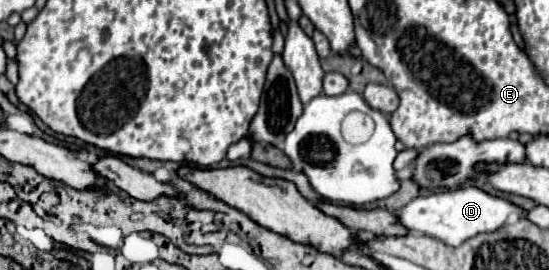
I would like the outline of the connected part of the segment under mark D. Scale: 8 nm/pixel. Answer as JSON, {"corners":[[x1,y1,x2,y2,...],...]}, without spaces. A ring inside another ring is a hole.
{"corners":[[465,186,457,190,445,190,445,192,433,192,429,196,419,196,405,208,399,208,395,214,399,216,401,224,407,226,411,232,421,232,425,236,433,236,437,240,443,240,449,246,459,246,465,240,469,240,475,234,495,232,499,230,511,214,519,214,521,218,527,218,529,210,503,200,495,198,477,186]]}

